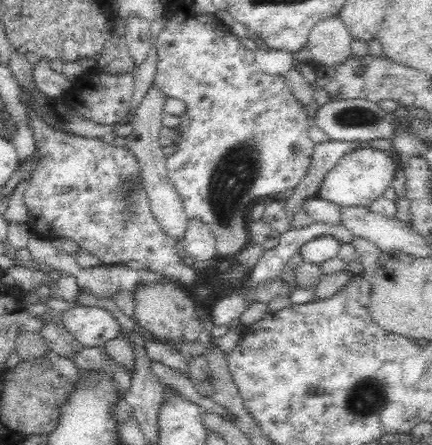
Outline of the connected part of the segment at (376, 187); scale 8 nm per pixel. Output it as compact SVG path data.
M360 147L347 152L328 171L321 182L316 196L343 206L369 206L390 186L394 174L400 166L404 167L400 153L396 149L384 151L368 147Z

